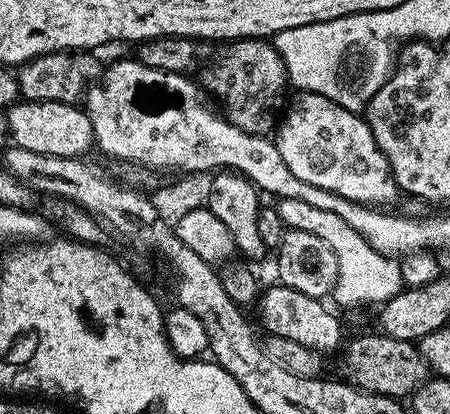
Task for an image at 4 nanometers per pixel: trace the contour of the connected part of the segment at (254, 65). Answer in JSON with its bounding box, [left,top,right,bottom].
[201,39,289,136]

